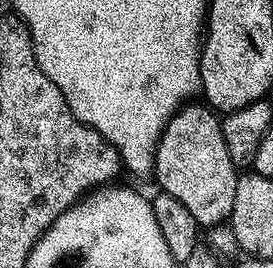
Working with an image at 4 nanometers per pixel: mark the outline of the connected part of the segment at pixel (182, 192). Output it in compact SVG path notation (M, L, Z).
M187 102L166 123L154 154L153 178L158 179L162 186L159 188L165 194L176 197L176 201L196 217L199 225L210 229L231 218L240 171L232 157L228 157L222 119L209 106L199 103Z

